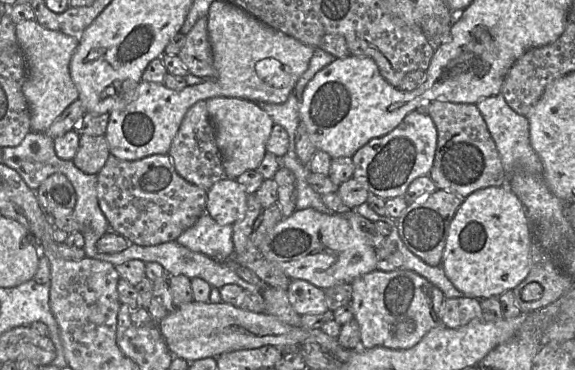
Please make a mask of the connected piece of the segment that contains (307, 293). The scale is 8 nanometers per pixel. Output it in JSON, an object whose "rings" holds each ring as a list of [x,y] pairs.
{"rings":[[[292,279],[287,293],[290,304],[300,316],[319,315],[329,310],[325,291],[308,281]]]}

